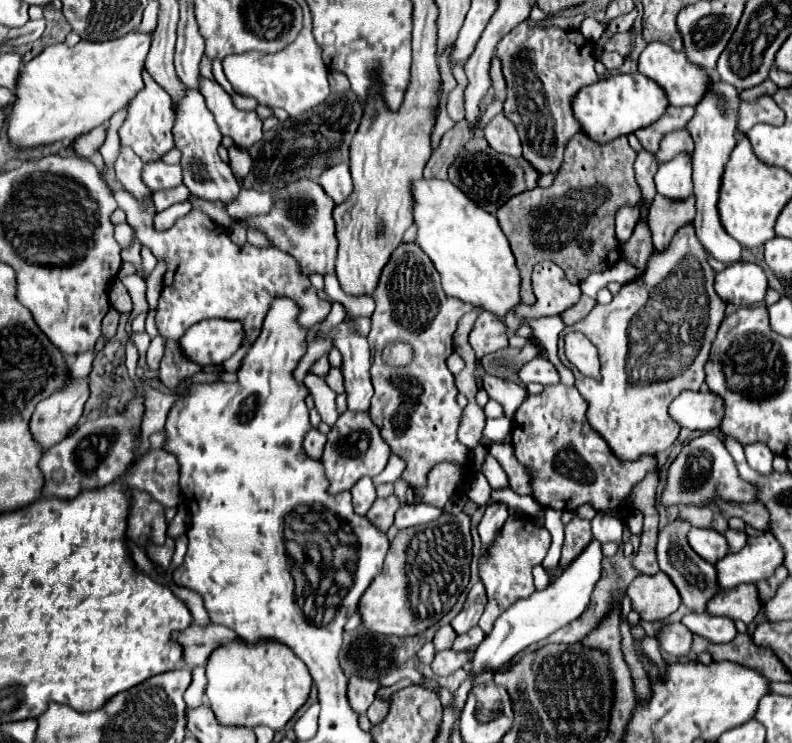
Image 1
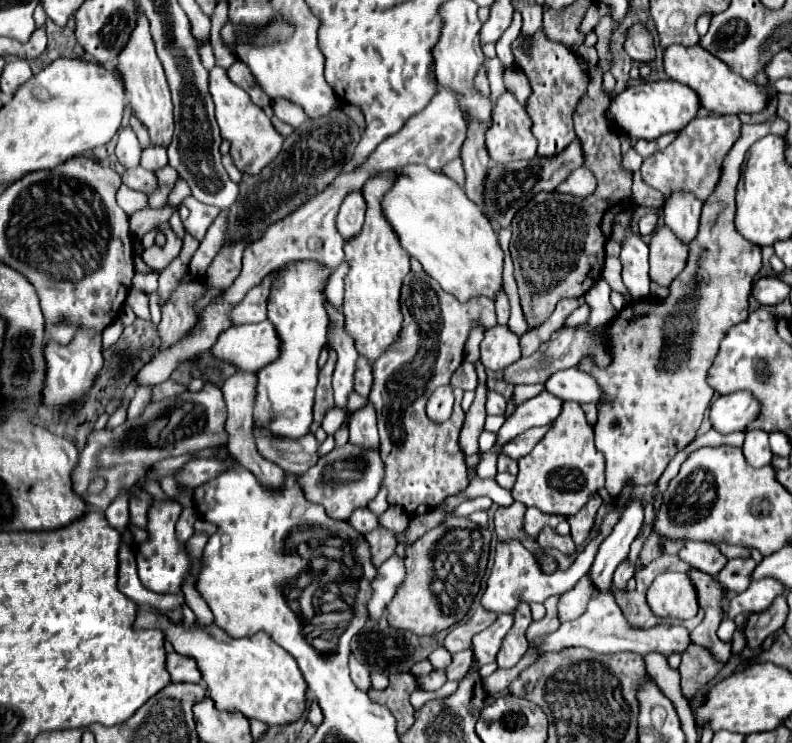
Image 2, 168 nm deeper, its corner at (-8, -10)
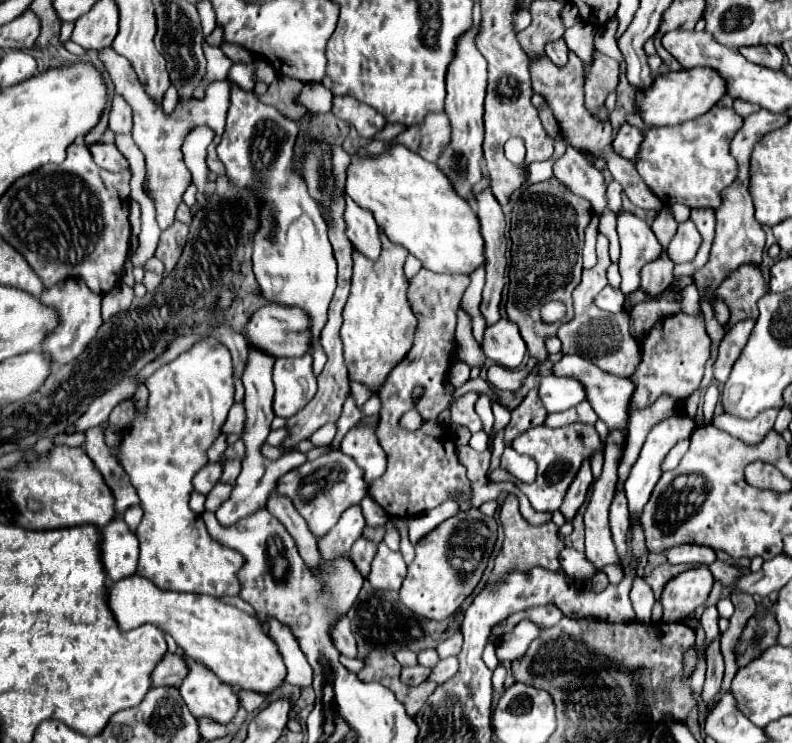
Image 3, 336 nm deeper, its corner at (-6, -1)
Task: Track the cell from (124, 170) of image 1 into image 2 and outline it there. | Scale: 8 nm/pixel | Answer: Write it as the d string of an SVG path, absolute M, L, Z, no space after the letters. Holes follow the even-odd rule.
M125 128L123 132L119 132L119 142L117 142L115 154L123 168L137 168L139 160L141 160L141 152L143 152L143 148L139 146L139 140L131 128Z

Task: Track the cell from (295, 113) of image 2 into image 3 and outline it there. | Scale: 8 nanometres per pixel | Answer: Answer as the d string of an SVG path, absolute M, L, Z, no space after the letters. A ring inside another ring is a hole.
M305 83L297 101L315 113L329 113L333 105L333 95L323 87L323 83Z

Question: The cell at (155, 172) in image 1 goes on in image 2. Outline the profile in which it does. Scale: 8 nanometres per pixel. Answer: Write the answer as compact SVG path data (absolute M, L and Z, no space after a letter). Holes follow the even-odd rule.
M145 168L125 170L121 180L125 186L139 190L139 192L145 192L145 194L151 194L151 190L155 190L155 176L153 176L153 172L145 170Z

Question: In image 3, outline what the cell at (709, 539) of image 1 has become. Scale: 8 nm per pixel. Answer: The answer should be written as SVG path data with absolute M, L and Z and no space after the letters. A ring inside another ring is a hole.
M679 545L667 551L667 561L671 565L711 565L715 551L701 545Z

